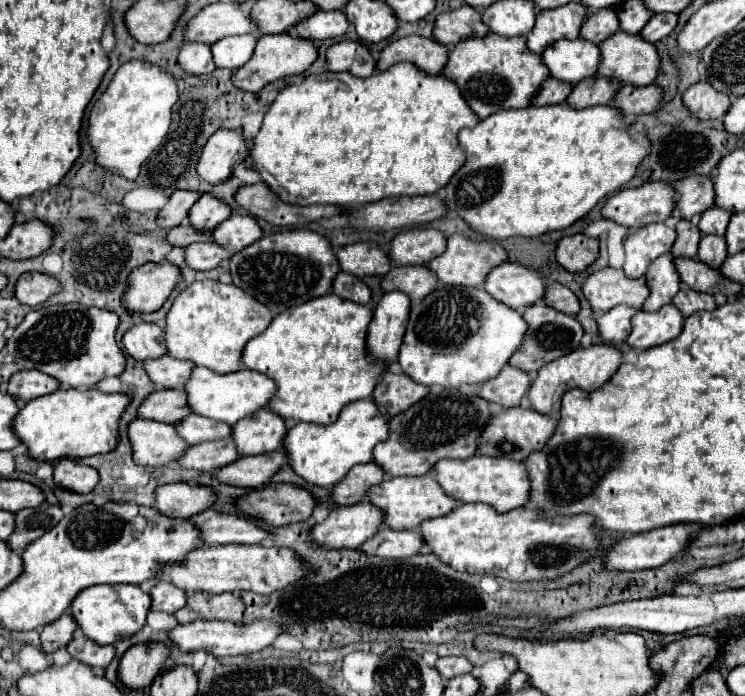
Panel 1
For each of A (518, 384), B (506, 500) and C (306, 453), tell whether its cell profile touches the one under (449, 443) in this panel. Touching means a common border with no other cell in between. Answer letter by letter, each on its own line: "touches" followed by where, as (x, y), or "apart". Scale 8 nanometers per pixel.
A: touches (484, 399)
B: touches (451, 459)
C: touches (381, 441)

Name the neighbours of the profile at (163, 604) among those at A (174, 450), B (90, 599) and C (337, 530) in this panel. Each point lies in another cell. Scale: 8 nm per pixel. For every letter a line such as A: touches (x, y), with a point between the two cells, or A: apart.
A: apart
B: touches (150, 600)
C: apart

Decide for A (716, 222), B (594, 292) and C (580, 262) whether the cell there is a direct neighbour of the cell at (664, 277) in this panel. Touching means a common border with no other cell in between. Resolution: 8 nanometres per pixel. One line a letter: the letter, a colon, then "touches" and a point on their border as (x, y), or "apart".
A: apart
B: touches (648, 293)
C: apart

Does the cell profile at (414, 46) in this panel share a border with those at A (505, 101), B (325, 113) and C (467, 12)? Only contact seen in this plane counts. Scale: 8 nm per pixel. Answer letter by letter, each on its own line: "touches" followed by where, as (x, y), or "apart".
A: touches (446, 62)
B: touches (408, 62)
C: touches (440, 43)

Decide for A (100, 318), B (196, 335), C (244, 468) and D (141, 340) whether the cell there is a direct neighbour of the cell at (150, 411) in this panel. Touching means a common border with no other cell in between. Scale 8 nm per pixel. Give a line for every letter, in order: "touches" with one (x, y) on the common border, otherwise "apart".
A: apart
B: apart
C: apart
D: apart

